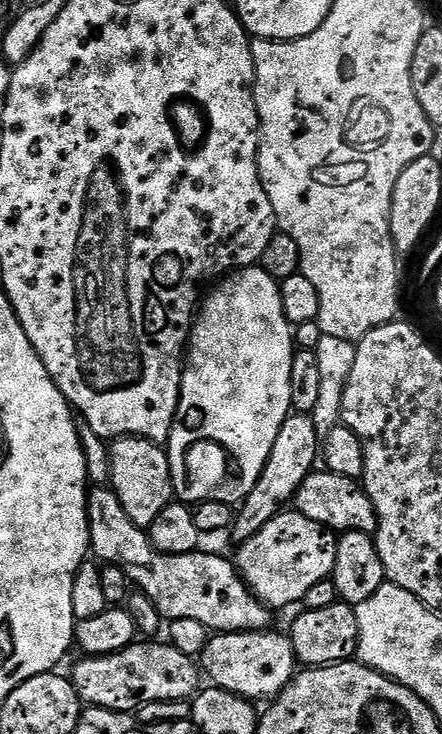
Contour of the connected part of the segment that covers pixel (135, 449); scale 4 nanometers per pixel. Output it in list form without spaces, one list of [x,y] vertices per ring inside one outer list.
[[[117,436],[111,444],[108,472],[112,475],[112,493],[118,502],[122,502],[126,518],[130,518],[134,526],[147,530],[151,528],[154,518],[158,518],[158,514],[162,514],[162,510],[166,510],[166,506],[174,500],[167,451],[152,440],[143,440],[141,436]]]

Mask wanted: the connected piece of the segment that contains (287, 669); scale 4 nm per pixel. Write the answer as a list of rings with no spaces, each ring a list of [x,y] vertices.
[[[222,632],[213,635],[198,657],[203,675],[215,687],[230,690],[253,702],[271,701],[279,696],[292,677],[297,675],[298,661],[291,639],[280,632]]]

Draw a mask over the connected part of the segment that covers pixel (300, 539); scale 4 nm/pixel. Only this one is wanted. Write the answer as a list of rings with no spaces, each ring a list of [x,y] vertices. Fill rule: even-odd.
[[[284,510],[266,522],[254,538],[239,545],[240,553],[234,556],[234,563],[249,590],[269,609],[288,608],[291,604],[299,605],[310,586],[331,577],[336,541],[337,537],[318,522],[295,510]]]

